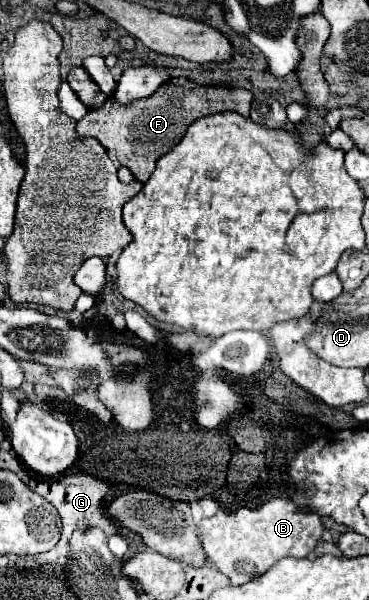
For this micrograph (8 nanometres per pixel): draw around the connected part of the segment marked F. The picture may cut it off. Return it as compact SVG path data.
M171 78L155 94L133 100L127 106L121 106L115 98L109 98L101 108L89 110L87 116L77 122L77 132L79 136L97 138L107 150L115 150L117 160L133 172L135 180L145 184L155 170L155 162L183 138L193 120L227 110L249 116L251 98L251 90L239 86L199 84L189 78Z

